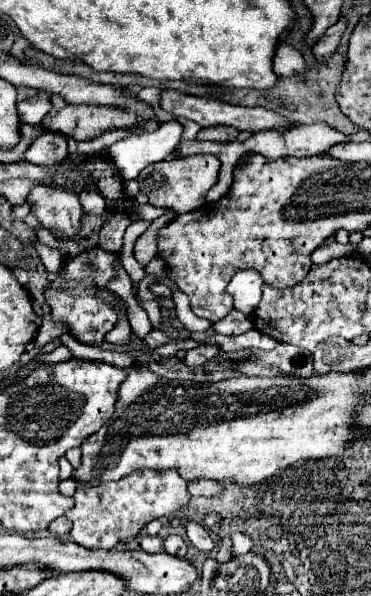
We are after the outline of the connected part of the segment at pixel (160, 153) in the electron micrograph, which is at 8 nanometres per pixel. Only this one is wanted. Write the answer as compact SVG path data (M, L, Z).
M163 122L155 132L131 134L109 148L111 158L115 158L123 178L137 178L139 172L155 162L165 160L173 154L183 134L183 126L177 122Z

